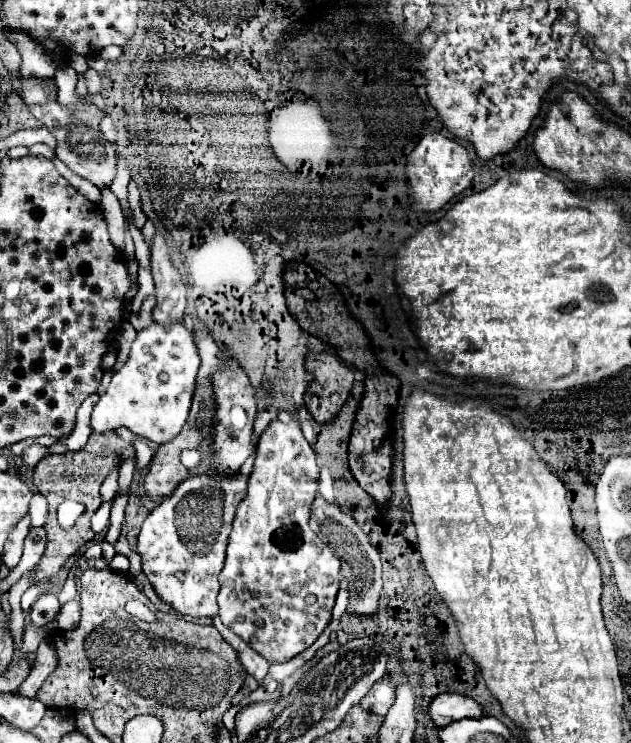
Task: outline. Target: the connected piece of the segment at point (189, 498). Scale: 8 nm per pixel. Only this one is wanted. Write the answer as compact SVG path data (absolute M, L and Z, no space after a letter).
M213 473L189 477L145 519L137 543L143 573L151 581L157 597L177 613L195 618L217 615L217 577L223 569L235 509L245 493L247 479L241 475L233 479L221 479Z

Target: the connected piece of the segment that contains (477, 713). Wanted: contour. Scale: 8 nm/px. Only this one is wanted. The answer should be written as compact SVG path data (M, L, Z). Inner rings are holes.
M441 693L429 703L429 717L437 727L445 727L465 717L483 717L483 707L459 693Z

